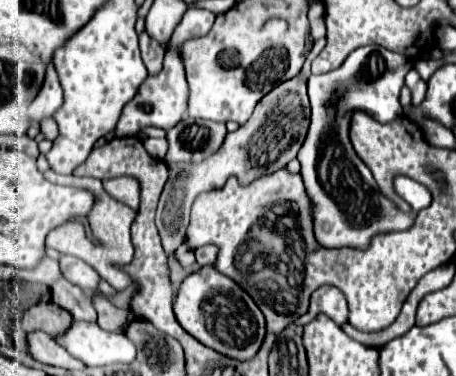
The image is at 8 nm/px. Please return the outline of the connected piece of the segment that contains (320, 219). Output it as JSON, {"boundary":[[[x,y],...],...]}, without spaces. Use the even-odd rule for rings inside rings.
{"boundary":[[[361,46],[353,50],[337,70],[331,70],[319,76],[315,74],[309,76],[307,88],[309,88],[309,100],[311,100],[311,126],[297,158],[301,162],[301,176],[305,180],[305,188],[309,192],[309,198],[313,200],[315,236],[319,244],[325,248],[341,248],[345,244],[353,244],[353,248],[365,248],[365,244],[369,244],[369,236],[375,236],[377,232],[409,228],[409,224],[413,224],[411,214],[401,212],[397,206],[391,204],[391,200],[387,200],[379,192],[379,186],[373,180],[371,170],[365,164],[359,164],[359,156],[351,148],[349,132],[347,132],[351,114],[355,110],[367,112],[381,124],[387,124],[401,116],[400,92],[405,85],[405,75],[411,68],[413,68],[413,60],[401,54],[389,52],[381,46]]]}

